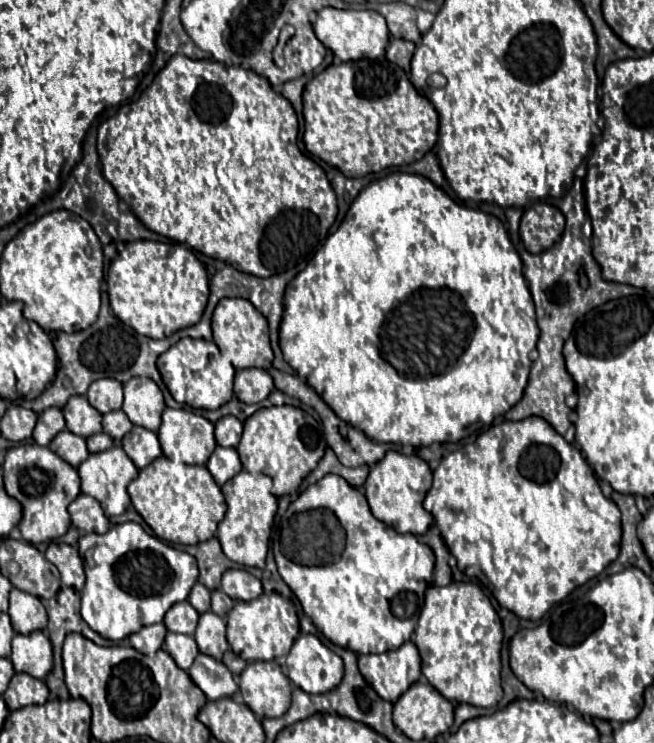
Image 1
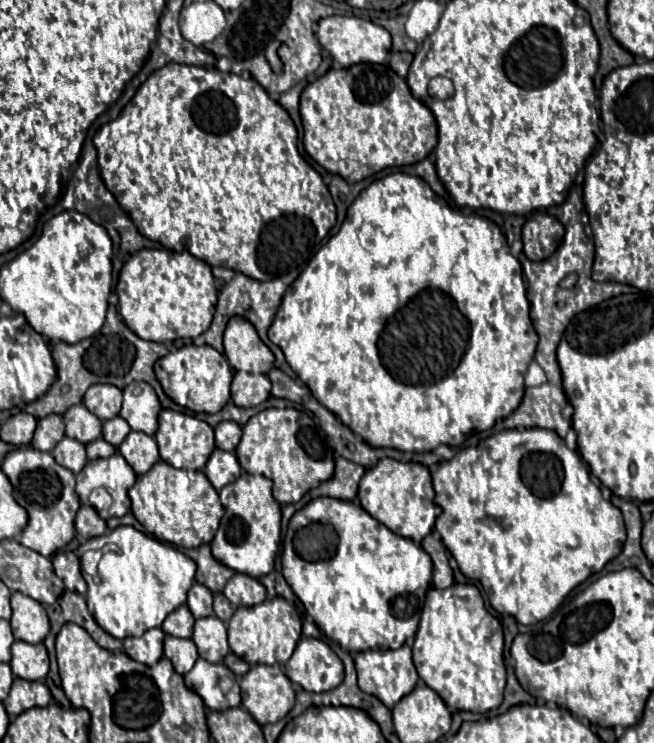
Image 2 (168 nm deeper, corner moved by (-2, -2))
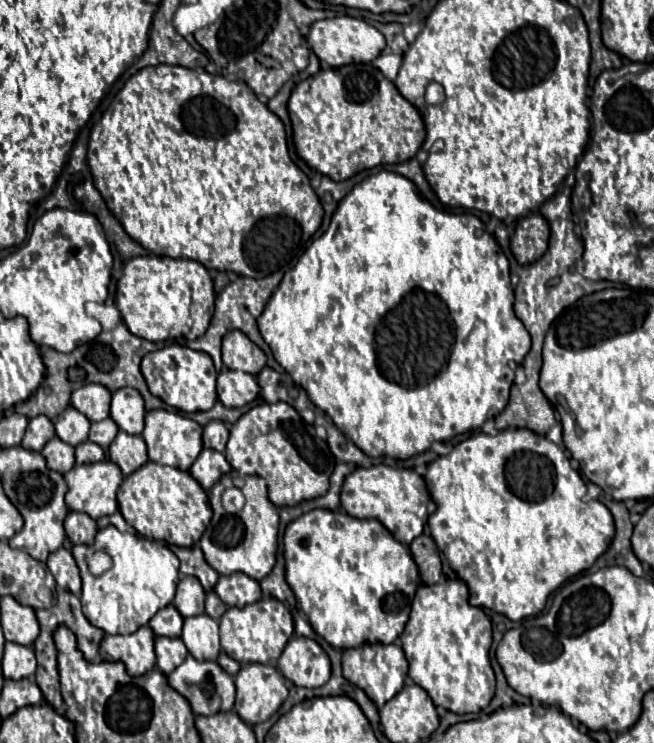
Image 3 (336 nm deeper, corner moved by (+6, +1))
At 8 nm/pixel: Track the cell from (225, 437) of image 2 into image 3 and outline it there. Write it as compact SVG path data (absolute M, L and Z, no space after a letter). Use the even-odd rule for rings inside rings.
M212 420L204 426L204 448L212 448L212 450L220 450L224 452L226 442L228 442L228 428L222 420Z

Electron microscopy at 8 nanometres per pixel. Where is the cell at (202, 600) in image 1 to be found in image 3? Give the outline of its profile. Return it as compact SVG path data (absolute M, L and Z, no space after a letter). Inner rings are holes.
M182 576L178 582L176 598L174 598L174 606L180 610L180 614L184 618L204 614L204 600L206 600L206 594L200 582L196 582L196 578Z

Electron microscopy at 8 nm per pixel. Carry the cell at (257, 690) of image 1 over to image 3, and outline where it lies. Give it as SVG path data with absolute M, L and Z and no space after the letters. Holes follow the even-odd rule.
M244 664L234 676L236 706L234 710L248 724L268 720L288 698L284 676L268 664Z

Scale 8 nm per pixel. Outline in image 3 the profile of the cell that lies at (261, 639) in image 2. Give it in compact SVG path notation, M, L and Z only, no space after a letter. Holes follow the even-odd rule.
M270 597L248 604L244 608L228 608L220 618L220 645L222 651L236 662L270 662L280 658L286 642L294 636L294 620L288 607Z

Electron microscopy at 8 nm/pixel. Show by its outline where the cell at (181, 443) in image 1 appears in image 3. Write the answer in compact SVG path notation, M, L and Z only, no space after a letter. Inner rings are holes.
M168 410L146 412L146 428L142 432L142 438L146 440L148 458L152 462L174 466L180 470L190 470L192 462L202 452L202 426L178 412L168 412Z

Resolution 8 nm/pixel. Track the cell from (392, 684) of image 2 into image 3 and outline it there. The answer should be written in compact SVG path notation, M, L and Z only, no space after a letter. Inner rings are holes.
M363 644L358 648L346 649L342 654L342 668L344 668L344 678L360 686L378 708L382 708L384 702L388 702L392 696L396 696L402 690L404 678L408 674L408 662L404 658L400 644L390 644L390 646Z

